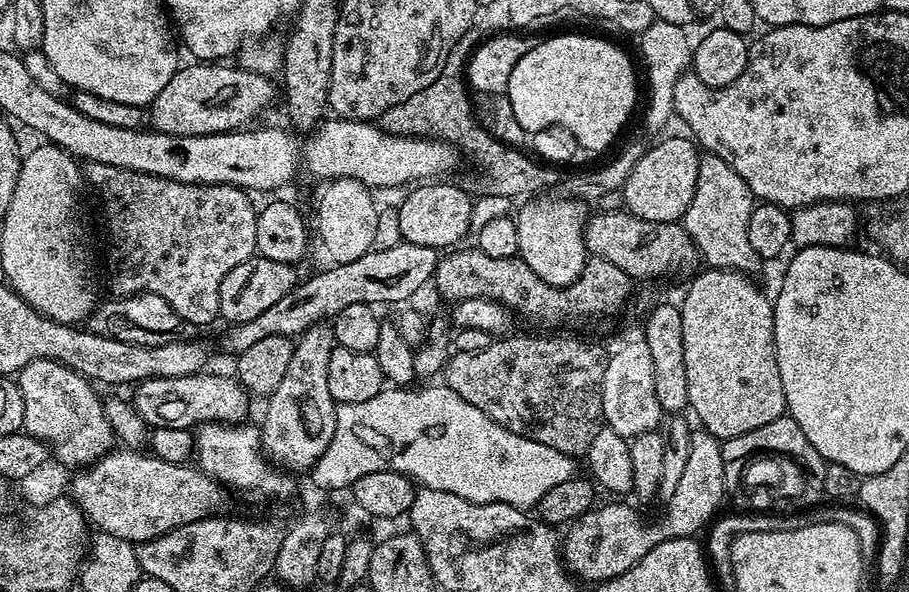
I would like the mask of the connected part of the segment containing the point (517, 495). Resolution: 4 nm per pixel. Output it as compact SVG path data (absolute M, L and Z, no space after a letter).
M385 386L374 398L366 402L337 405L334 437L323 451L321 458L310 470L313 482L320 488L347 489L356 484L358 478L379 471L378 452L388 456L391 471L403 472L405 476L425 488L446 490L479 504L509 504L525 510L536 506L552 486L570 479L574 475L573 457L562 454L542 442L534 442L525 436L514 434L494 422L478 406L466 402L453 388L424 388L421 392L408 392L404 386Z

